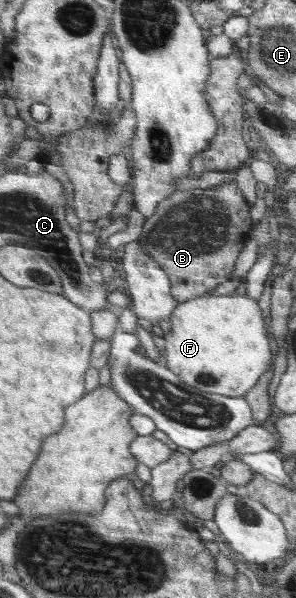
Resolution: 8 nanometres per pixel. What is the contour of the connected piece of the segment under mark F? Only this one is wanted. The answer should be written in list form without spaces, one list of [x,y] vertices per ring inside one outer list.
[[[246,294],[229,296],[199,296],[177,307],[168,319],[171,331],[162,334],[165,339],[166,367],[175,372],[187,385],[199,391],[225,397],[244,396],[256,383],[271,363],[271,347],[263,321],[262,308]]]

